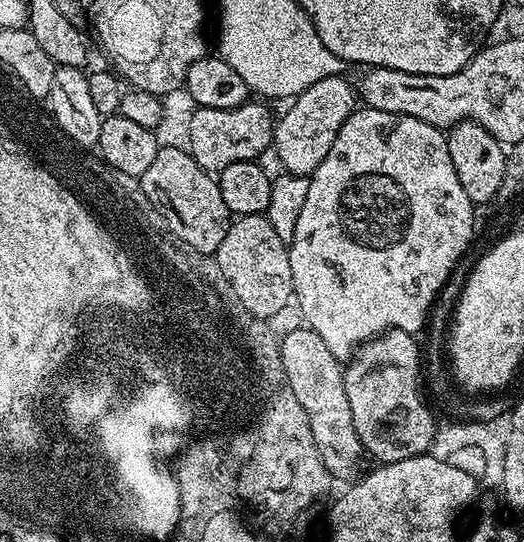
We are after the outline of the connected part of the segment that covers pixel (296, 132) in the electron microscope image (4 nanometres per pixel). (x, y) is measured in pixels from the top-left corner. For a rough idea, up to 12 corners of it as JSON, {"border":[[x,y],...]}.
{"border":[[329,76],[277,117],[272,152],[310,176],[356,110],[356,88]]}

